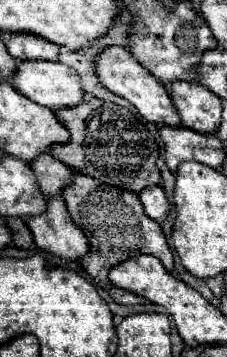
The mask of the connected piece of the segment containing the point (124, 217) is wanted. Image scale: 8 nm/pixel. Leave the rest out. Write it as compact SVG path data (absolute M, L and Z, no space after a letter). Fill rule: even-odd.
M74 171L72 173L72 183L62 189L62 199L66 201L66 207L68 207L68 213L70 213L72 221L84 231L84 235L88 237L88 243L90 243L90 251L80 259L80 265L86 269L86 273L102 289L106 289L110 293L110 297L116 303L120 303L120 305L138 305L142 301L138 295L112 285L112 281L108 279L108 271L116 263L148 253L148 255L158 257L168 271L174 269L172 251L166 243L166 237L164 237L158 221L152 221L144 213L142 203L140 203L136 193L128 193L126 189L120 191L116 187L110 187L110 185L104 185L104 183L96 181L94 177L86 177L84 173Z

